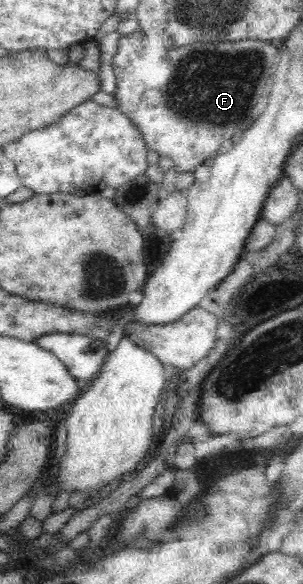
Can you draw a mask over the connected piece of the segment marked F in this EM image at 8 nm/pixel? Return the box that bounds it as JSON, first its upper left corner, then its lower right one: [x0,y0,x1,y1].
[113,29,283,172]

